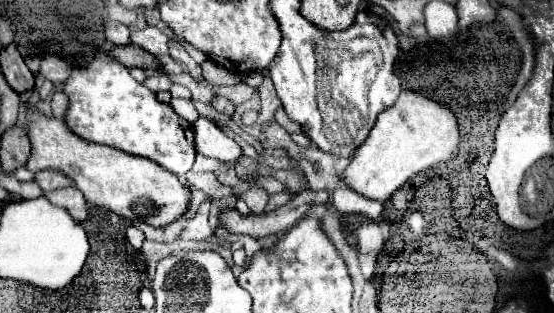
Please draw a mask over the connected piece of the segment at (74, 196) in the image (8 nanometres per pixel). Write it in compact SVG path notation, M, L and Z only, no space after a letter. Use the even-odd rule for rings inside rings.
M65 187L65 189L57 189L57 191L49 191L45 195L53 205L67 209L67 213L75 221L83 221L87 217L87 201L79 189Z

